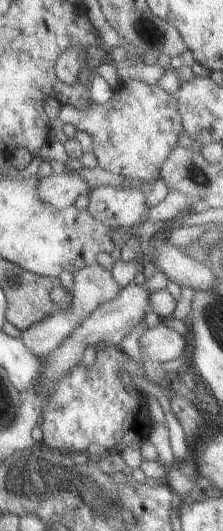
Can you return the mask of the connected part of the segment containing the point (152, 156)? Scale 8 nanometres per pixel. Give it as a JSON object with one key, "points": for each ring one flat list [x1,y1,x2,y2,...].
{"points":[[134,80,119,83,111,98,105,101,103,105,92,102,85,109,72,107,68,104,62,105,57,118,63,124,72,125,75,130,85,131,91,138,92,153,97,166,112,174,119,175,130,186,136,186,138,182,149,183,149,181,157,181,159,167,165,161,167,153,175,145,178,145,177,137,179,137,182,129,181,119,179,119,179,113,177,113,177,105,175,105,175,99,173,99,172,94,163,91,156,84,146,85]]}

